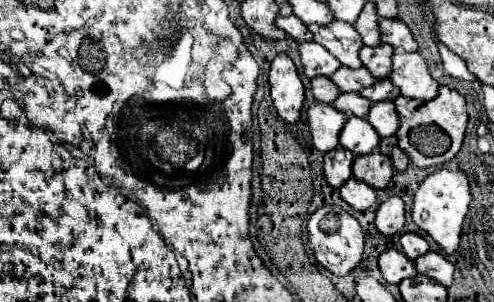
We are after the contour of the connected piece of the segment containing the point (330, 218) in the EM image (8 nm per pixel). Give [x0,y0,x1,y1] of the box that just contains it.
[307,206,365,276]

